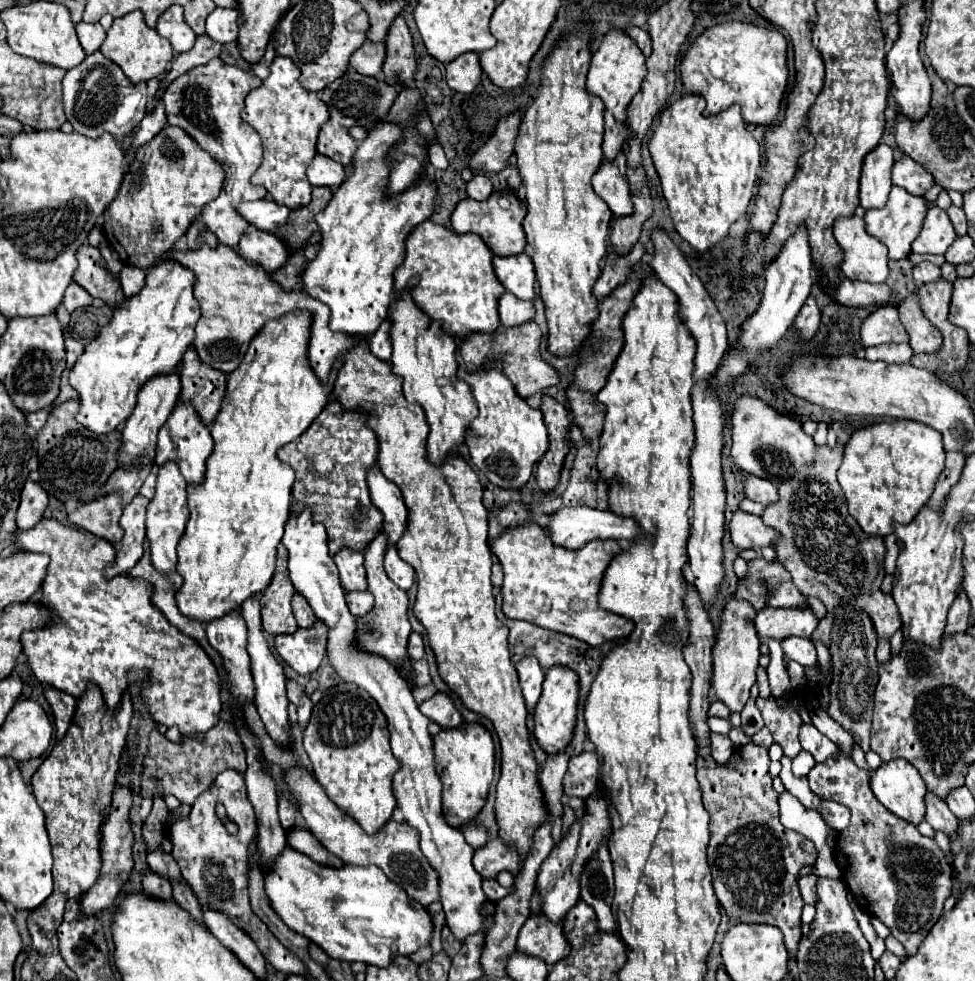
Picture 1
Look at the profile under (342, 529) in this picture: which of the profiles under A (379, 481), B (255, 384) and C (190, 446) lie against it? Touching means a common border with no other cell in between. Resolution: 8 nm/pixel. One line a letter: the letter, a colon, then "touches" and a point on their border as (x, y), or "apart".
A: touches (372, 499)
B: touches (296, 439)
C: apart

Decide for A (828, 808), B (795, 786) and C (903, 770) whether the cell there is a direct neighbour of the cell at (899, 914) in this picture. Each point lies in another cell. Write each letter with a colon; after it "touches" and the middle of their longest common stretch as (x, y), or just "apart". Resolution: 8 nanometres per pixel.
A: touches (842, 806)
B: touches (813, 790)
C: touches (886, 807)

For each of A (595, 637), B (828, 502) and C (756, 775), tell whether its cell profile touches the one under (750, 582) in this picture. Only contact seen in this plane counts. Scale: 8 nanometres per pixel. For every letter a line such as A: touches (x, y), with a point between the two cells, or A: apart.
A: apart
B: touches (791, 577)
C: apart

